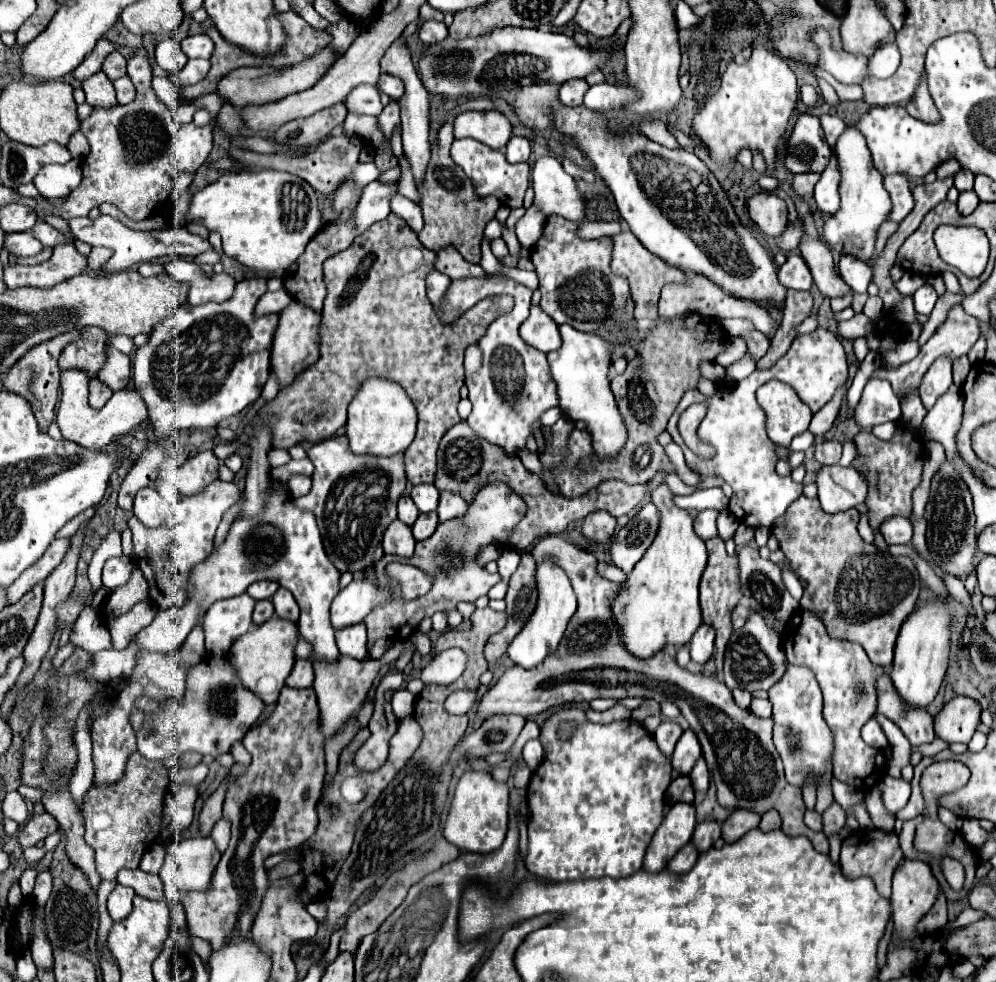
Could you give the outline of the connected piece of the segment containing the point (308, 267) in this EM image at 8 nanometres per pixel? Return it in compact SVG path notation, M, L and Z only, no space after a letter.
M352 222L348 224L328 224L324 230L320 230L314 240L306 246L304 254L300 256L300 260L296 260L296 270L292 274L284 276L284 288L288 290L288 294L292 294L294 300L300 300L302 304L314 308L316 312L322 310L322 302L326 298L326 284L322 280L322 264L326 258L334 256L336 252L342 252L344 248L348 248L354 240L354 232L352 232Z

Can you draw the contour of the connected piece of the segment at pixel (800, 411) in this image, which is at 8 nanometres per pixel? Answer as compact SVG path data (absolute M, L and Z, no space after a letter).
M770 380L758 388L756 398L766 412L766 432L774 444L788 448L794 436L808 430L812 412L788 384Z

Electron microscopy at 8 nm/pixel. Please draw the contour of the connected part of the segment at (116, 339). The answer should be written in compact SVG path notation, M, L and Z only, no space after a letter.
M116 334L116 336L108 336L108 344L112 344L112 348L116 348L116 350L120 350L122 354L132 354L134 352L134 340L130 338L130 336L120 336L120 334Z

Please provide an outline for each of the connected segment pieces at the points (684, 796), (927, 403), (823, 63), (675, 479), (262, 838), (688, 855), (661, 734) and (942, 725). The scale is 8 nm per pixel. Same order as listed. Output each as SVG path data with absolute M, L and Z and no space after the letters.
M678 776L666 790L666 804L672 806L676 802L688 802L688 804L694 802L694 790L688 776Z
M938 358L928 372L922 378L920 384L920 398L924 408L932 408L936 404L936 400L948 392L948 388L952 386L952 362L948 358Z
M816 28L810 32L812 42L818 46L820 56L816 62L818 70L830 72L842 84L862 84L868 78L868 60L860 54L850 54L844 50L832 48L832 38L824 28Z
M667 474L664 477L663 482L668 485L668 488L670 488L674 494L682 494L682 496L686 496L686 494L696 492L696 488L692 488L692 486L684 484L684 482L680 480L680 476L678 476L678 474Z
M284 686L284 688L282 688L282 692L280 692L274 714L272 714L266 722L262 722L260 726L252 728L252 730L244 736L244 740L242 740L242 744L246 746L246 750L252 754L252 764L250 764L250 768L248 768L248 772L246 772L246 774L242 774L242 776L238 776L234 782L230 782L228 792L226 792L226 800L224 800L224 816L232 822L232 838L230 838L230 844L228 844L226 852L222 854L222 860L220 860L220 864L218 864L218 868L216 868L216 872L214 872L214 878L212 878L210 890L208 890L208 892L204 892L204 894L200 894L200 892L188 892L188 894L182 898L184 908L186 908L186 918L188 918L188 930L190 930L190 934L194 934L194 936L198 936L198 938L208 940L208 942L212 944L212 948L214 948L214 950L216 950L216 948L220 948L220 946L226 942L226 938L228 938L228 934L230 934L232 930L238 930L238 932L244 932L244 934L246 934L246 932L250 932L250 928L252 928L252 920L254 920L254 916L256 916L256 912L258 912L258 908L260 908L260 902L262 902L264 890L268 888L268 874L266 874L266 868L264 868L264 860L266 860L268 856L272 856L272 854L280 852L280 850L286 850L286 848L298 848L298 846L300 846L302 842L306 842L306 840L316 832L316 828L318 828L316 804L318 804L318 800L320 800L320 794L322 794L322 782L324 782L324 750L322 750L322 740L324 740L324 738L322 738L322 734L320 734L318 726L320 726L320 722L318 722L318 704L316 704L316 694L314 694L314 690L312 690L312 688L294 690L294 688Z
M688 842L670 862L668 862L668 872L674 872L674 874L686 874L698 860L698 852L696 848Z
M664 720L664 722L658 726L658 730L654 732L654 740L658 742L658 748L662 750L662 754L672 756L674 746L676 746L678 738L682 736L682 732L684 732L684 730L682 730L676 722Z
M966 696L952 698L934 716L936 736L940 736L948 744L952 742L968 744L978 724L980 724L980 706L976 700Z

